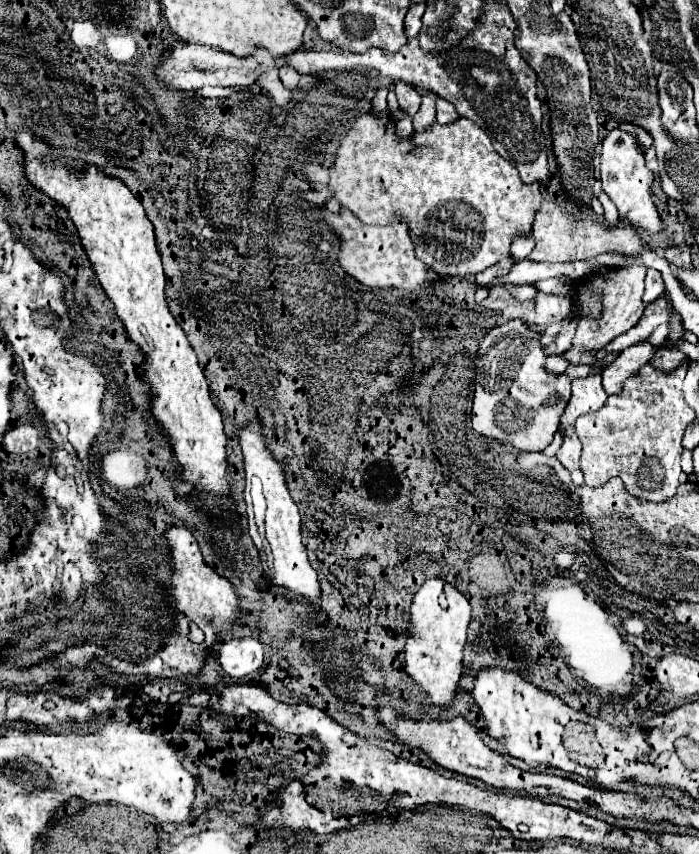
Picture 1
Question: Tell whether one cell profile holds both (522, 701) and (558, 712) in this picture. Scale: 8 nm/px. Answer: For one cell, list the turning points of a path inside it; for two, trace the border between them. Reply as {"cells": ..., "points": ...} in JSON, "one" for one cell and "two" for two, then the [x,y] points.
{"cells":"one","points":[[540,707]]}

